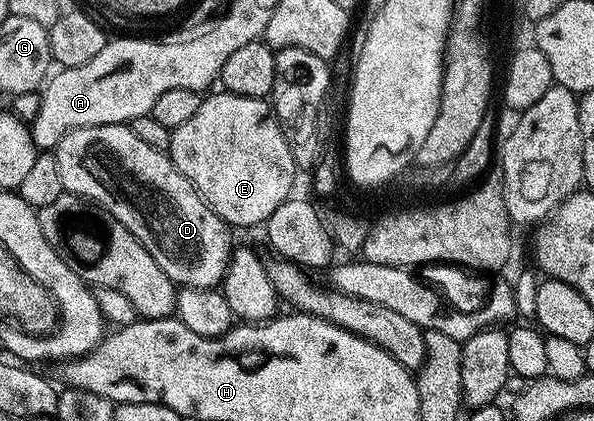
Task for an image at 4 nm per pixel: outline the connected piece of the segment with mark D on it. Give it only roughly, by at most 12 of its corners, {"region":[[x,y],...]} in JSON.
{"region":[[127,124],[75,128],[64,191],[178,287],[222,283],[232,229]]}

